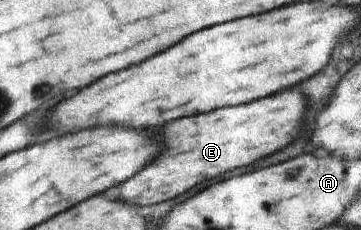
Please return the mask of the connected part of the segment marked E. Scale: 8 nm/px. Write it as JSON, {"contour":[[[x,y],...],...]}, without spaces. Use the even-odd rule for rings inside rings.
{"contour":[[[286,90],[250,104],[223,107],[210,114],[196,114],[170,122],[156,134],[160,152],[128,182],[120,184],[120,198],[138,206],[156,205],[206,180],[270,156],[296,140],[306,116],[306,106],[308,99],[302,92]]]}

